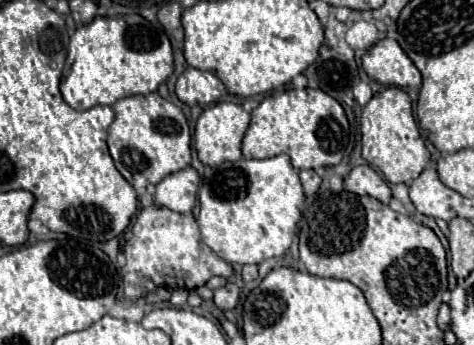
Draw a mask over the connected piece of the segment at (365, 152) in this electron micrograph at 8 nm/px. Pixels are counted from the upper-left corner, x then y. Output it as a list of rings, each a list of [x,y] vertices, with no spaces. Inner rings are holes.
[[[386,87],[376,93],[362,109],[362,157],[378,169],[390,183],[414,181],[430,163],[430,153],[412,115],[412,101],[400,87]]]

